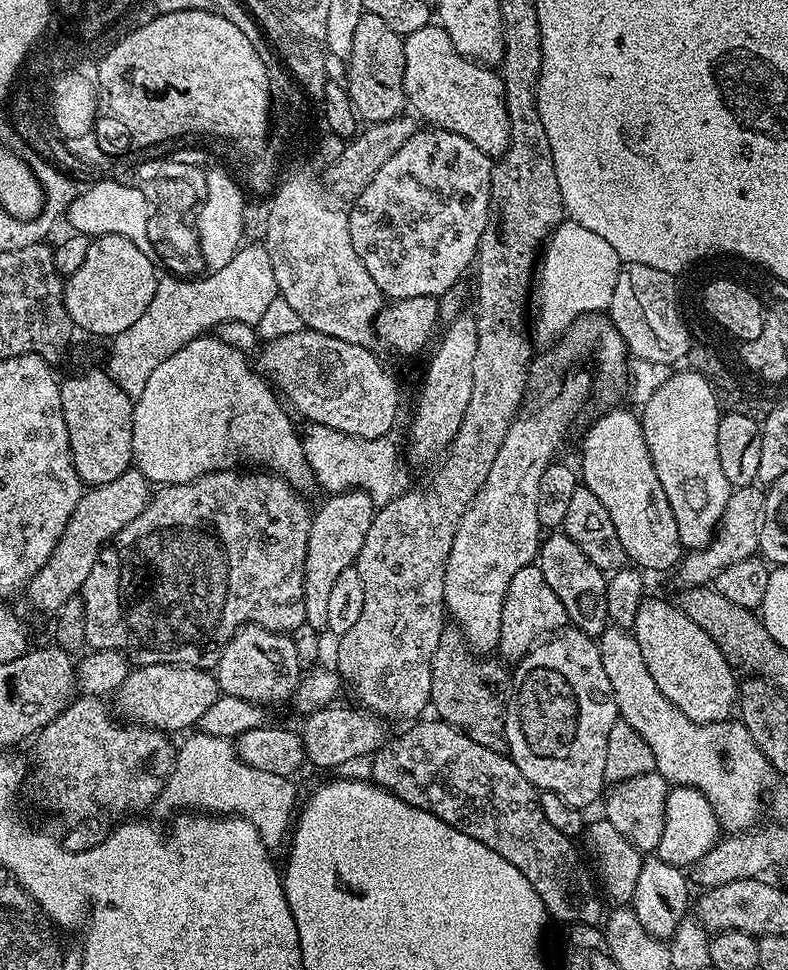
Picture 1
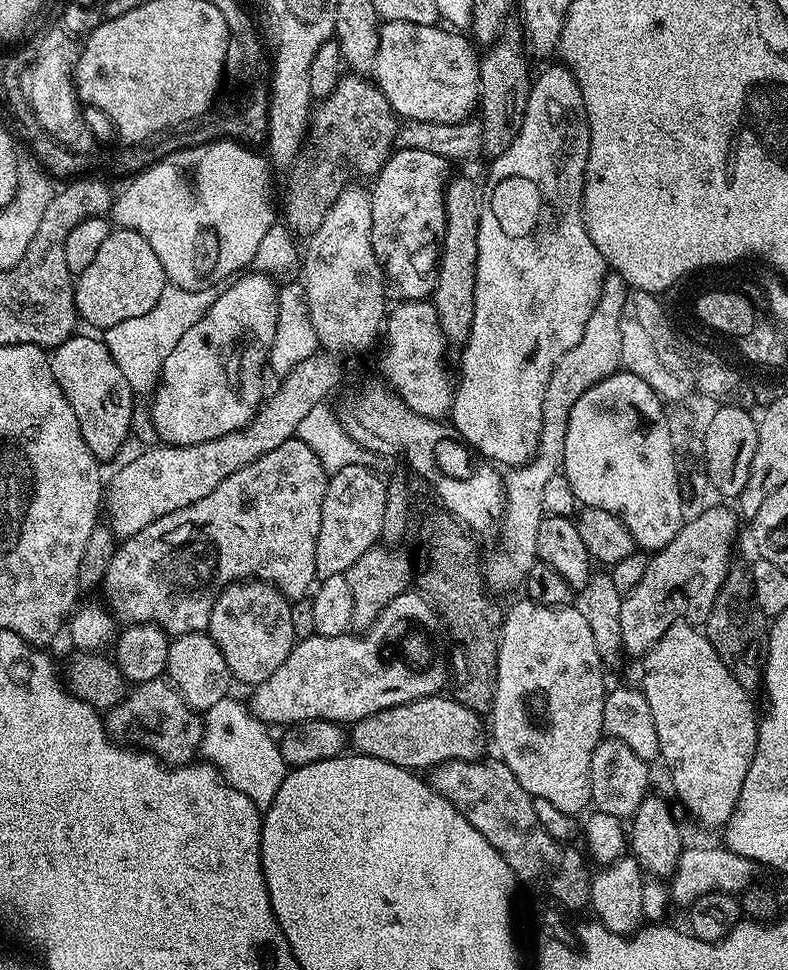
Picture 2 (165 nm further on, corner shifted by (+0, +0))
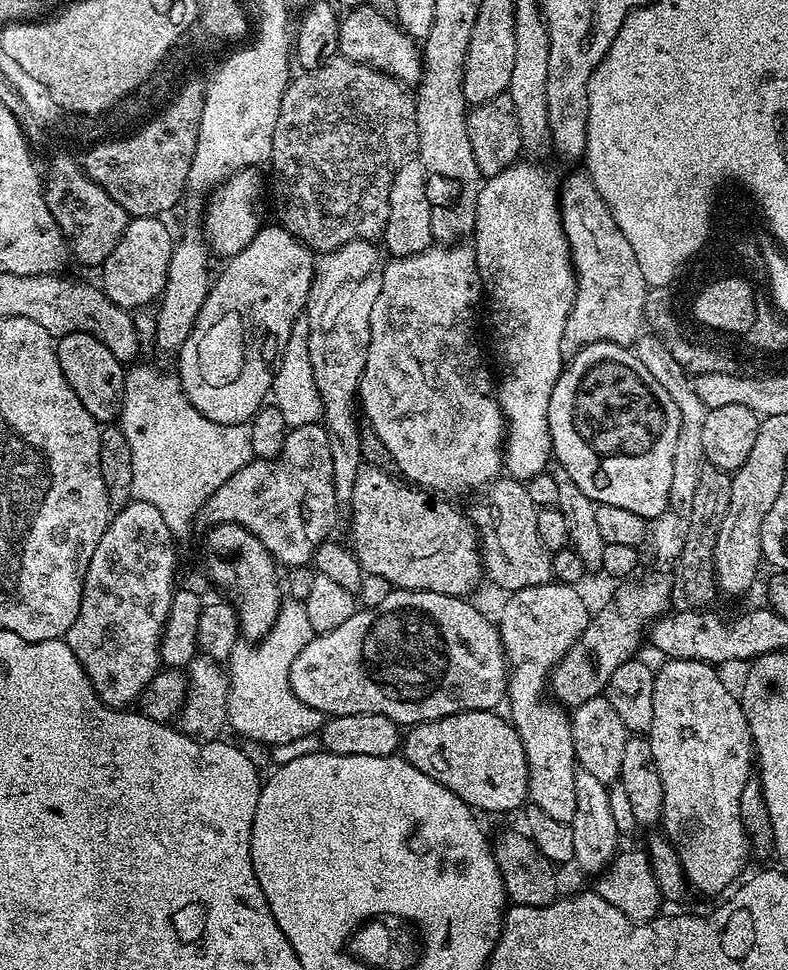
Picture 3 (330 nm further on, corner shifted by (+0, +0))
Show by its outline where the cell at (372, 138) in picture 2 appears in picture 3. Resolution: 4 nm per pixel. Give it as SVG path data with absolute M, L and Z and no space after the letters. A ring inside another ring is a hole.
M341 56L318 70L298 74L284 91L271 139L270 188L274 190L277 223L318 254L333 252L354 240L379 241L390 214L388 202L393 180L380 180L380 176L364 180L360 176L360 144L392 144L392 124L408 124L408 112L416 112L415 97L385 72Z

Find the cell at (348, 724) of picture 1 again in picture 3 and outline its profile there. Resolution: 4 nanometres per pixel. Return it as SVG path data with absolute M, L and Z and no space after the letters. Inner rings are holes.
M495 711L490 712L459 712L458 714L450 714L446 718L438 718L437 720L428 720L425 724L413 724L403 733L402 736L402 755L405 760L410 762L410 766L414 766L418 770L422 770L422 774L426 774L430 778L434 778L434 782L438 782L442 786L446 786L446 790L450 790L458 798L462 798L462 802L466 802L469 808L477 813L483 812L512 812L523 809L528 795L528 759L526 758L526 750L522 750L522 742L518 738L515 728L507 719L504 720Z

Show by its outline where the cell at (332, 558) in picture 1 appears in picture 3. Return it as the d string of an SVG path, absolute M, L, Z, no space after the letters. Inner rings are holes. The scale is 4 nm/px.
M364 464L358 470L358 478L354 482L354 494L352 495L352 503L350 511L352 511L352 540L350 539L350 548L354 553L354 559L359 562L361 569L365 573L368 572L372 576L381 576L393 589L409 588L410 590L426 590L434 594L450 594L451 596L467 597L468 592L472 592L479 582L480 576L482 580L482 557L480 554L480 538L476 534L476 528L472 525L471 520L463 511L459 512L452 504L447 504L447 499L441 498L439 495L433 494L431 491L425 490L419 486L413 486L408 482L401 482L395 475L392 477L391 471L383 468L376 468L372 464Z

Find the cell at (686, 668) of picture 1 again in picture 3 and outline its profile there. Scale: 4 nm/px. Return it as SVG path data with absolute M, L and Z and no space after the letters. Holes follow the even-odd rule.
M671 658L665 659L663 663L661 668L655 669L654 722L647 731L650 750L654 750L654 762L658 766L664 791L662 832L684 865L687 883L693 889L697 888L708 896L715 892L727 893L741 879L740 871L750 861L748 835L743 830L742 818L739 816L742 788L748 776L754 772L754 745L748 719L737 693L728 692L727 686L716 673L719 671L713 665L701 660Z

